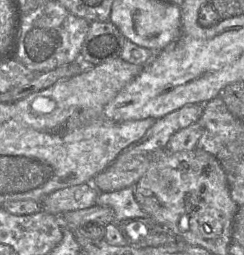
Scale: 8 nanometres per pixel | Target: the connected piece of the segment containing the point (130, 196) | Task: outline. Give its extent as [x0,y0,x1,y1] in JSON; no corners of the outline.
[96,187,150,223]

